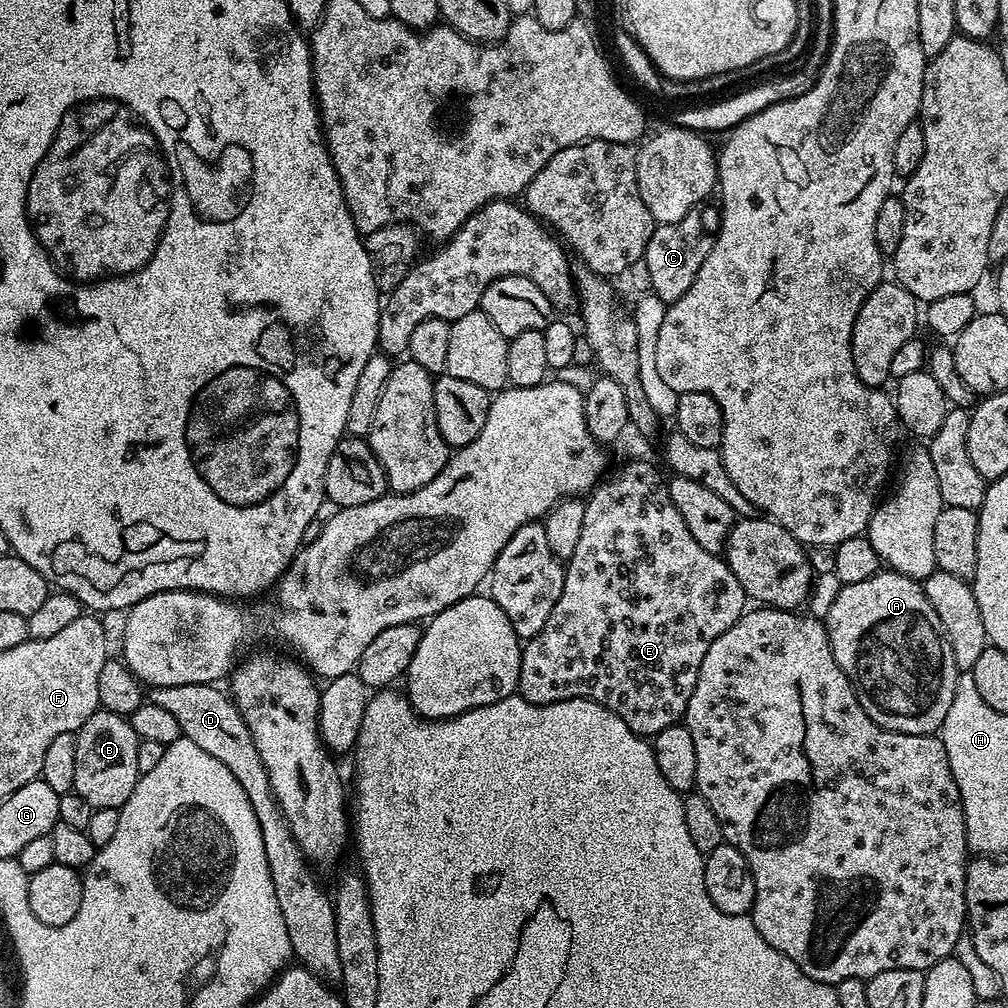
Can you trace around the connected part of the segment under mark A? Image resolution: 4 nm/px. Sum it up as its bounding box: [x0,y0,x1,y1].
[828,570,958,736]

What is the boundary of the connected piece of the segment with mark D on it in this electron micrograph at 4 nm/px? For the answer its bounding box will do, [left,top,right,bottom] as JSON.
[150,684,339,981]

